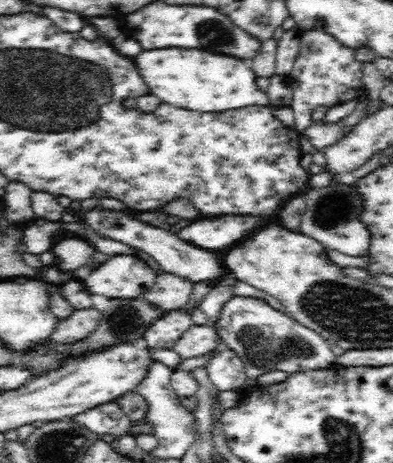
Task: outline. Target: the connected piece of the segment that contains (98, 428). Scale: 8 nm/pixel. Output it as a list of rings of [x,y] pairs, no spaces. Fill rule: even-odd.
[[[104,403],[76,416],[61,419],[82,425],[97,435],[111,435],[114,439],[131,434],[133,421],[117,404]]]

